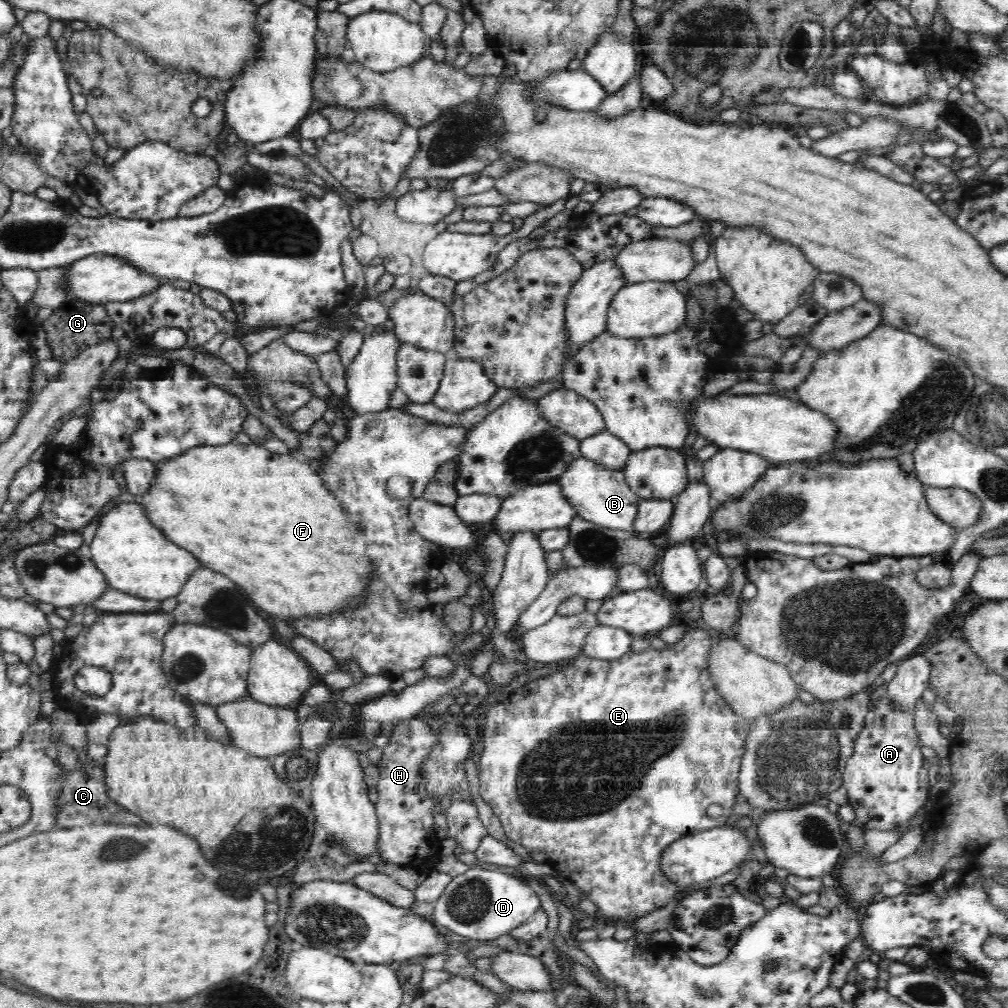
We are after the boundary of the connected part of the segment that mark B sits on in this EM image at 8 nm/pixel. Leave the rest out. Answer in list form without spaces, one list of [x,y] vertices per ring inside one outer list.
[[[580,456],[572,462],[572,466],[566,472],[559,474],[556,481],[562,485],[566,499],[584,520],[610,529],[632,531],[641,499],[628,486],[622,469],[607,469],[597,465],[593,460]]]

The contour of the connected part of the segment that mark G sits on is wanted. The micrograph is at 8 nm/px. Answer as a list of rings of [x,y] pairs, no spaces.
[[[67,298],[60,307],[56,307],[52,315],[43,319],[50,355],[63,364],[76,358],[88,346],[101,342],[112,336],[112,321],[108,318],[104,305],[96,305],[74,298]]]

